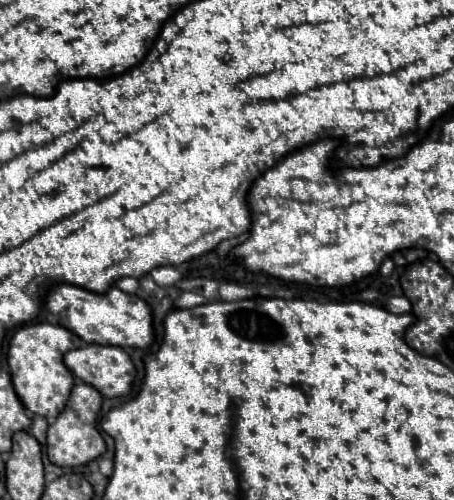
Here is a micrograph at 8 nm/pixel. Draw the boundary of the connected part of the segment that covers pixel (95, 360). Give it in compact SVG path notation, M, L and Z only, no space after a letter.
M86 345L82 349L68 351L64 355L64 363L78 379L96 387L104 397L128 395L136 377L136 369L134 369L130 355L122 347L112 347L112 345Z

